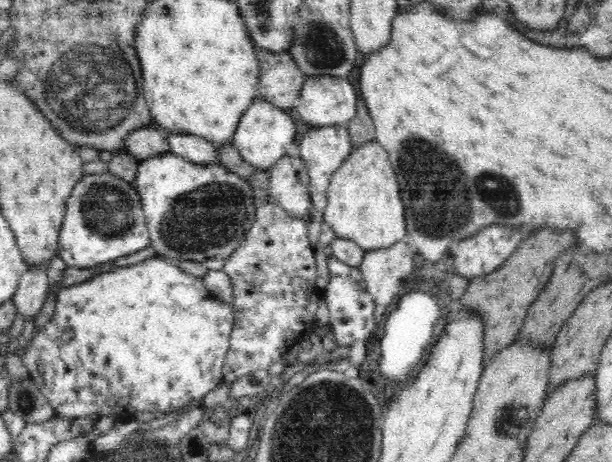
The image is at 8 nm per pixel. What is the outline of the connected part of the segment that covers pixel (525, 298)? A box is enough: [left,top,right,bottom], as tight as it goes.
[462,229,576,369]

